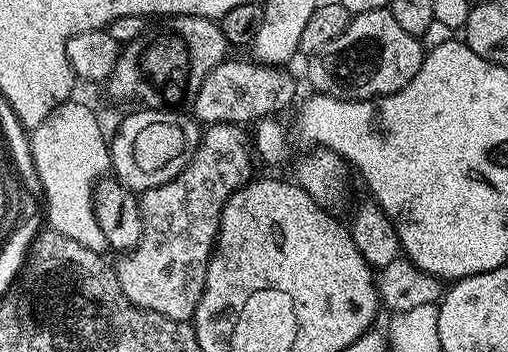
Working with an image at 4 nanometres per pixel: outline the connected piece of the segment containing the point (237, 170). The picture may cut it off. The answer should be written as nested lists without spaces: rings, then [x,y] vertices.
[[[234,123],[211,124],[201,134],[200,144],[194,157],[178,177],[143,192],[139,196],[140,216],[144,222],[144,232],[133,251],[121,254],[115,260],[116,276],[135,307],[150,309],[162,313],[171,319],[191,320],[198,309],[198,301],[206,285],[206,269],[212,258],[212,248],[216,245],[216,236],[220,233],[220,218],[226,201],[237,189],[253,178],[254,143],[243,126]]]

